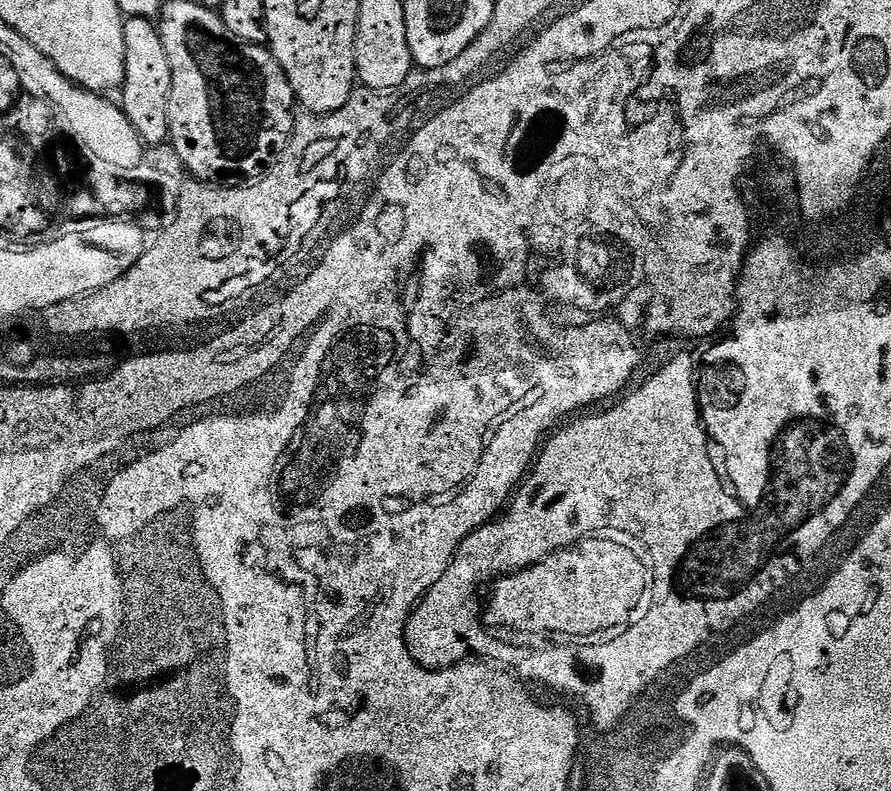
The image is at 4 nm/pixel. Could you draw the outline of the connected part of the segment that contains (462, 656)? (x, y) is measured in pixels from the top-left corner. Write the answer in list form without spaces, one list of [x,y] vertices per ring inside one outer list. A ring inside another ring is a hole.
[[[460,558],[448,576],[442,577],[424,595],[414,610],[419,622],[406,626],[404,631],[408,653],[417,664],[429,670],[439,670],[455,668],[469,658],[483,658],[488,662],[499,659],[502,654],[499,647],[492,648],[492,644],[484,640],[488,628],[481,620],[482,592],[472,592],[472,588],[468,588],[468,576],[492,576],[496,579],[496,572],[504,574],[504,558]],[[468,592],[472,592],[472,600],[468,600]]]

